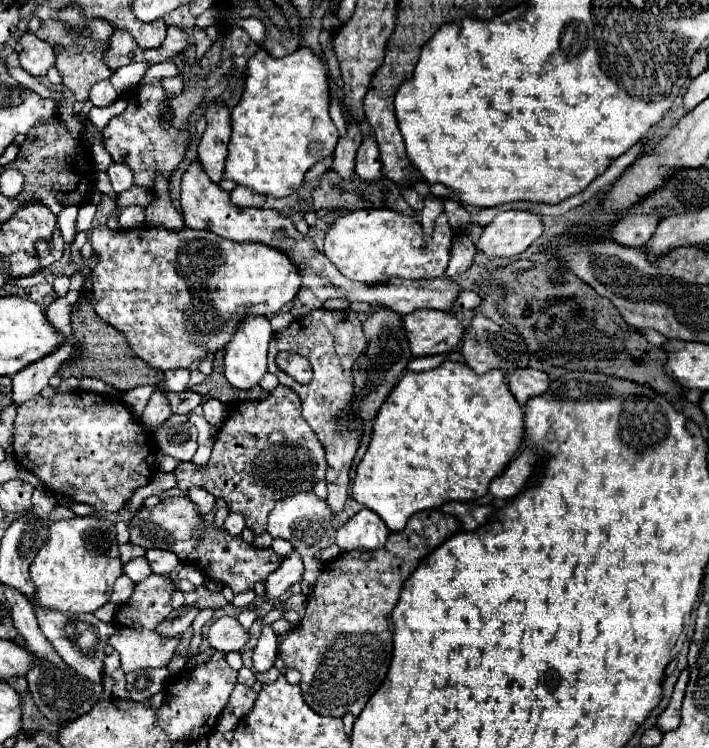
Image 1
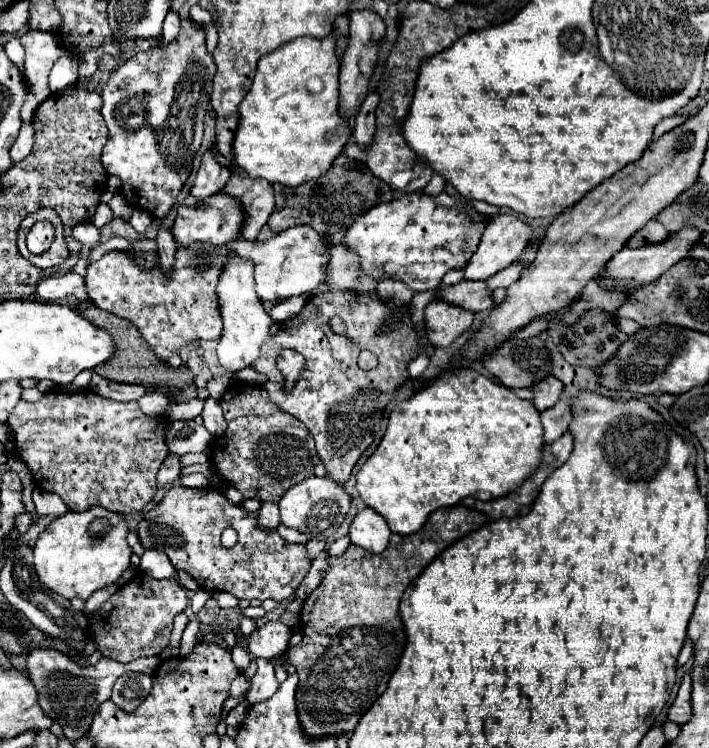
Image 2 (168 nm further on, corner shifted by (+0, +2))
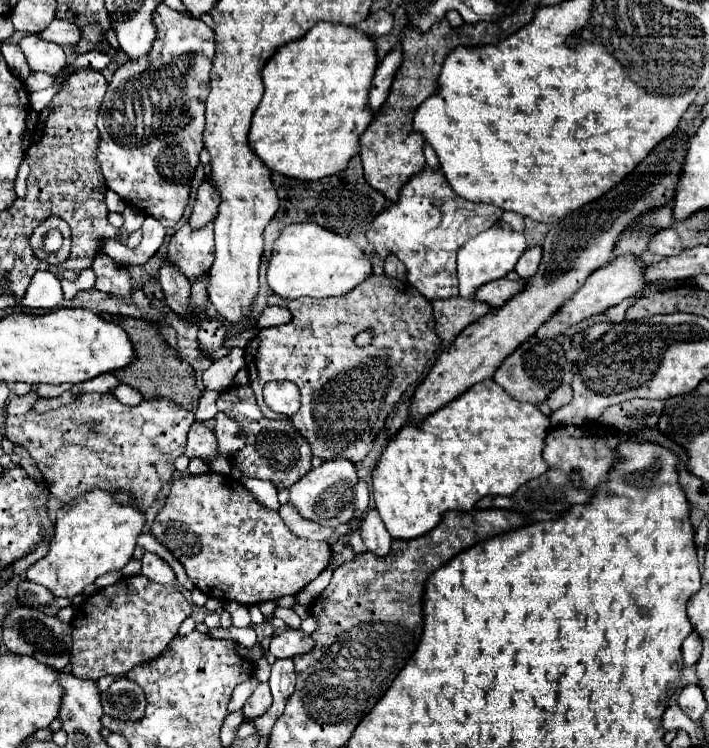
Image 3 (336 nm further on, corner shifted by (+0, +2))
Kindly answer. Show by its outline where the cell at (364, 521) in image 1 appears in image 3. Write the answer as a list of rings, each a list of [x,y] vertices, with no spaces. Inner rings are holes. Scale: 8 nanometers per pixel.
[[[375,508],[367,510],[363,516],[361,538],[363,538],[363,544],[367,546],[369,552],[373,552],[377,556],[387,556],[393,538],[389,536],[389,532],[387,532],[387,528]]]

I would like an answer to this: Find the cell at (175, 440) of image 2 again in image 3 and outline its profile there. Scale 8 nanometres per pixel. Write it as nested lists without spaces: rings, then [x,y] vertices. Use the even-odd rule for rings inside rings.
[[[193,422],[193,426],[189,428],[189,436],[187,436],[185,456],[187,458],[207,458],[207,460],[215,460],[219,456],[215,434],[207,424]]]

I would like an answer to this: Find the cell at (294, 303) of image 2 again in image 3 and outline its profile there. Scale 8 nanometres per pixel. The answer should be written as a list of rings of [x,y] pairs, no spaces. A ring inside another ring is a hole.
[[[267,306],[267,308],[259,314],[257,324],[259,324],[261,328],[269,328],[269,326],[285,324],[285,322],[289,322],[289,320],[291,320],[289,308],[285,308],[285,306]]]

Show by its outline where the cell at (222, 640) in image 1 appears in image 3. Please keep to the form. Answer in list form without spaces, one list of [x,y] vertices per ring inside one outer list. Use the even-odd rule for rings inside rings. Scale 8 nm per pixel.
[[[287,628],[285,632],[271,638],[269,652],[275,658],[293,658],[297,654],[309,652],[311,648],[313,648],[313,638],[307,632],[303,632],[301,628],[299,630]]]

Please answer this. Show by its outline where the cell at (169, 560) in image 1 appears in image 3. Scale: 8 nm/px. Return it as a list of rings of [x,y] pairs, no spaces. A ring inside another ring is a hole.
[[[145,552],[145,556],[143,556],[141,562],[143,562],[141,574],[147,576],[149,580],[159,582],[159,584],[173,584],[173,582],[177,582],[175,572],[171,570],[171,566],[163,558],[159,558],[157,554]]]

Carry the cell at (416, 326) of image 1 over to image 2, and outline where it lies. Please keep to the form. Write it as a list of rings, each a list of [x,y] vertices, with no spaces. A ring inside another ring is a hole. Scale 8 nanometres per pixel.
[[[435,300],[425,308],[425,324],[429,332],[429,342],[433,346],[449,346],[457,336],[467,332],[473,324],[475,314],[459,306],[447,304],[445,300]]]

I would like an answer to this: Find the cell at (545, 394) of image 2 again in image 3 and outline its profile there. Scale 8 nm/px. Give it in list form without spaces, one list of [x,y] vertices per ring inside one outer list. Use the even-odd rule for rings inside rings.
[[[561,384],[557,386],[557,390],[553,390],[549,396],[547,396],[547,406],[551,410],[559,410],[561,406],[569,404],[573,398],[573,392],[571,392],[571,386],[569,384]]]

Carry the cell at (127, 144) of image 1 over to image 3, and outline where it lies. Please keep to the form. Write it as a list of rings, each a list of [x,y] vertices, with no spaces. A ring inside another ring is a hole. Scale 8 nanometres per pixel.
[[[165,4],[157,6],[153,16],[155,16],[155,22],[157,22],[159,36],[153,42],[151,50],[145,56],[129,60],[123,66],[119,66],[115,70],[115,74],[113,74],[113,80],[109,82],[109,88],[107,88],[107,94],[103,98],[103,104],[101,104],[101,110],[99,110],[99,118],[97,118],[97,128],[99,128],[99,134],[101,134],[97,162],[101,166],[101,172],[105,176],[105,182],[107,182],[109,190],[117,192],[131,208],[137,208],[139,212],[157,218],[165,228],[173,228],[181,220],[181,216],[185,212],[185,206],[187,206],[187,200],[189,200],[189,188],[191,188],[193,172],[195,172],[195,168],[199,164],[199,152],[203,148],[201,134],[203,134],[203,128],[205,128],[205,100],[207,100],[207,94],[209,94],[209,72],[211,72],[211,66],[213,66],[213,58],[215,58],[215,32],[207,24],[203,24],[201,20],[187,18],[187,16],[179,14],[177,10],[165,6]]]

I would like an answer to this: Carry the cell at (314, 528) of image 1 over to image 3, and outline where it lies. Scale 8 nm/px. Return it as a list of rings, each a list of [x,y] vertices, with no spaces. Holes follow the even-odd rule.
[[[329,460],[319,468],[313,468],[307,476],[303,476],[297,484],[289,488],[289,502],[297,508],[297,512],[319,526],[339,526],[353,518],[353,500],[357,486],[357,470],[349,460]]]

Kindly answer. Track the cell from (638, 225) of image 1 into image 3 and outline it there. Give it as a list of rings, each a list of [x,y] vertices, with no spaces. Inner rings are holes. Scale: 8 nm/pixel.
[[[661,228],[661,230],[657,230],[657,234],[651,236],[647,250],[667,258],[667,256],[681,254],[683,244],[681,244],[681,240],[679,240],[679,236],[677,236],[677,232],[673,228]]]

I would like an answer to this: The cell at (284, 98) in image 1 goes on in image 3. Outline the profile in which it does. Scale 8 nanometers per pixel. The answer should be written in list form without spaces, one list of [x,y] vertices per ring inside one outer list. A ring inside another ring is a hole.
[[[319,22],[303,38],[287,42],[263,66],[265,94],[257,106],[249,146],[271,170],[313,182],[333,176],[359,152],[359,134],[371,124],[367,92],[377,68],[377,52],[351,26]]]

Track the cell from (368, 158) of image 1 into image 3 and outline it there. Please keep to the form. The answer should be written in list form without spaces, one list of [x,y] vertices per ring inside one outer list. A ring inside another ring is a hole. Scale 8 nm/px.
[[[397,44],[385,56],[385,60],[379,64],[379,68],[375,72],[375,78],[373,78],[373,84],[371,84],[371,90],[369,90],[369,108],[371,108],[371,112],[377,112],[381,108],[381,104],[385,102],[385,98],[389,94],[389,88],[391,88],[393,74],[395,74],[399,64],[401,64],[401,46]]]

